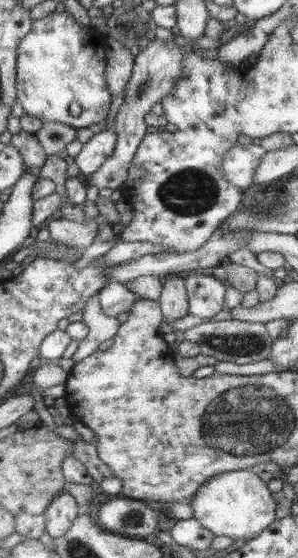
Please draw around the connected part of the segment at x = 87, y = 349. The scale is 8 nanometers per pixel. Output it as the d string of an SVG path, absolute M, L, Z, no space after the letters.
M93 294L89 301L85 302L82 312L82 321L88 327L88 332L81 341L78 341L79 344L71 357L74 363L91 355L97 350L99 343L113 338L119 327L119 321L116 317L103 313L96 294Z

